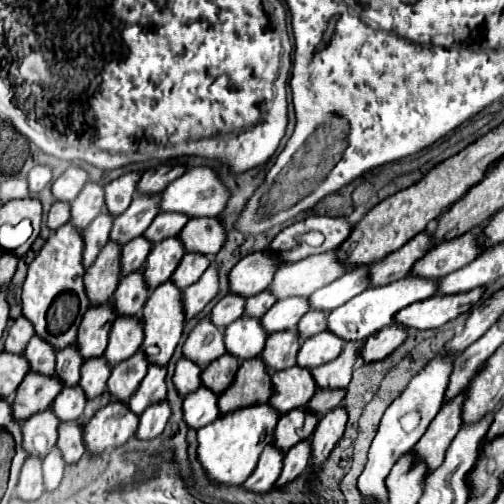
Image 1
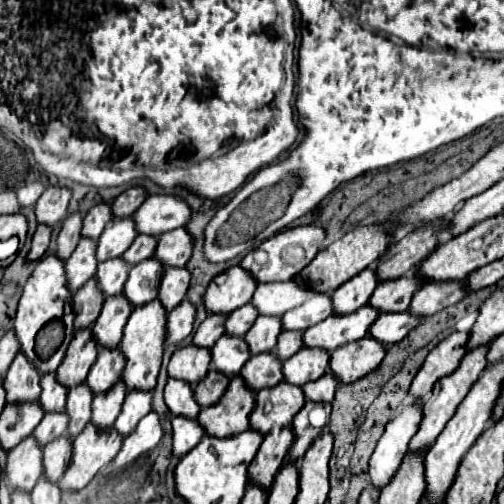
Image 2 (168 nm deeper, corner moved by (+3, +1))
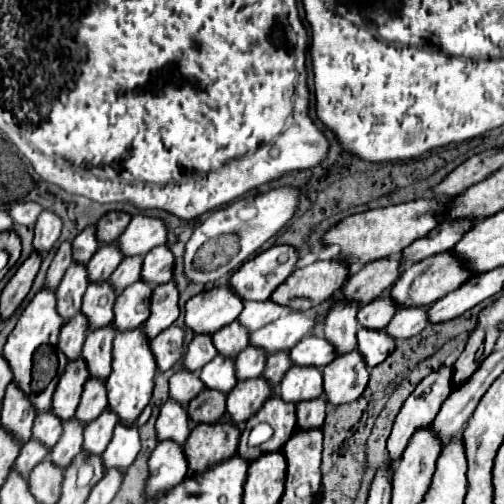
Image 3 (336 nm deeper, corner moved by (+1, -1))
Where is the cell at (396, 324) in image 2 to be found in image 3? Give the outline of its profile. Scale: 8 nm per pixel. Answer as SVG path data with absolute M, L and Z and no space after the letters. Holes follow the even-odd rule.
M364 327L358 331L358 351L368 367L382 363L394 351L394 347L394 337L390 337L386 331L370 331Z

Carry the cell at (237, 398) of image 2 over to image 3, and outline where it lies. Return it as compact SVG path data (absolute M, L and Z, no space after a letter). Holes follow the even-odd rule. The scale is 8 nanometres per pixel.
M234 421L222 423L198 423L186 441L186 457L190 459L190 471L204 471L212 463L224 461L238 451L240 427Z

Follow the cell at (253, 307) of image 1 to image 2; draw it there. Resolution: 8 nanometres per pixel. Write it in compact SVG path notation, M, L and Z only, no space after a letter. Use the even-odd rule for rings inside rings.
M244 305L240 309L236 309L234 313L230 313L224 321L224 333L232 335L232 337L244 337L248 333L248 329L252 327L254 319L258 317L258 311L252 309L254 305Z

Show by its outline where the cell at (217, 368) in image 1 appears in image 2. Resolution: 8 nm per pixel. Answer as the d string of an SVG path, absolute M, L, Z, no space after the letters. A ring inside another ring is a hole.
M210 371L204 381L200 381L196 387L194 387L194 397L198 401L200 407L208 407L208 405L216 405L216 401L220 401L220 397L224 395L226 387L228 387L228 377L224 377L222 373L218 371Z

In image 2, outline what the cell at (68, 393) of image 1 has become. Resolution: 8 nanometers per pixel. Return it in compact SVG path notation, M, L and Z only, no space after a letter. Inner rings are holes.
M48 413L44 415L44 419L38 423L38 427L34 429L34 437L38 441L38 445L48 445L50 441L54 441L56 437L62 437L64 431L68 427L68 415L66 413Z

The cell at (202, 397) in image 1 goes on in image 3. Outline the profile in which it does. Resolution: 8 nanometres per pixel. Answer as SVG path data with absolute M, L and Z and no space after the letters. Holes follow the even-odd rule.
M172 439L158 443L148 459L150 479L146 487L148 499L164 495L174 483L180 483L188 473L188 459L184 453L184 445L174 443Z

